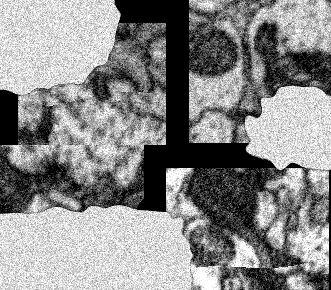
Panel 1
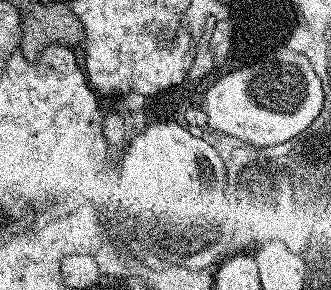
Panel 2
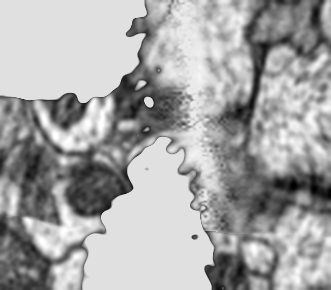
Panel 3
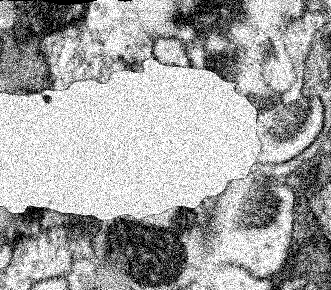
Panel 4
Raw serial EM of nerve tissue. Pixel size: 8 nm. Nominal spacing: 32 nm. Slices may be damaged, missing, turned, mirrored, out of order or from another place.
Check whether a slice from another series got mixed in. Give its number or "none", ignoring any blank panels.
none

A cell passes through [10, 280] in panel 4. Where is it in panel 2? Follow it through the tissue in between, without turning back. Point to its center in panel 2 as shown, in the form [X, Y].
[27, 273]

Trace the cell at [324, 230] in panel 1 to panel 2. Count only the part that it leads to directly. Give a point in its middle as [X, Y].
[126, 56]

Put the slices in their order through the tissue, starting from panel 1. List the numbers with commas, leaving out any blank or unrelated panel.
1, 2, 3, 4

